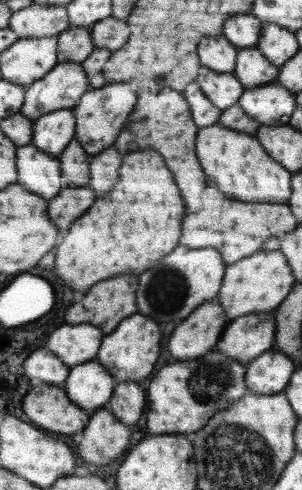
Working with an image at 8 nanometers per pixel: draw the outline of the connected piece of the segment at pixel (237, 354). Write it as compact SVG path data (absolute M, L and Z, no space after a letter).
M274 311L237 317L220 336L216 349L226 357L246 365L275 345Z

